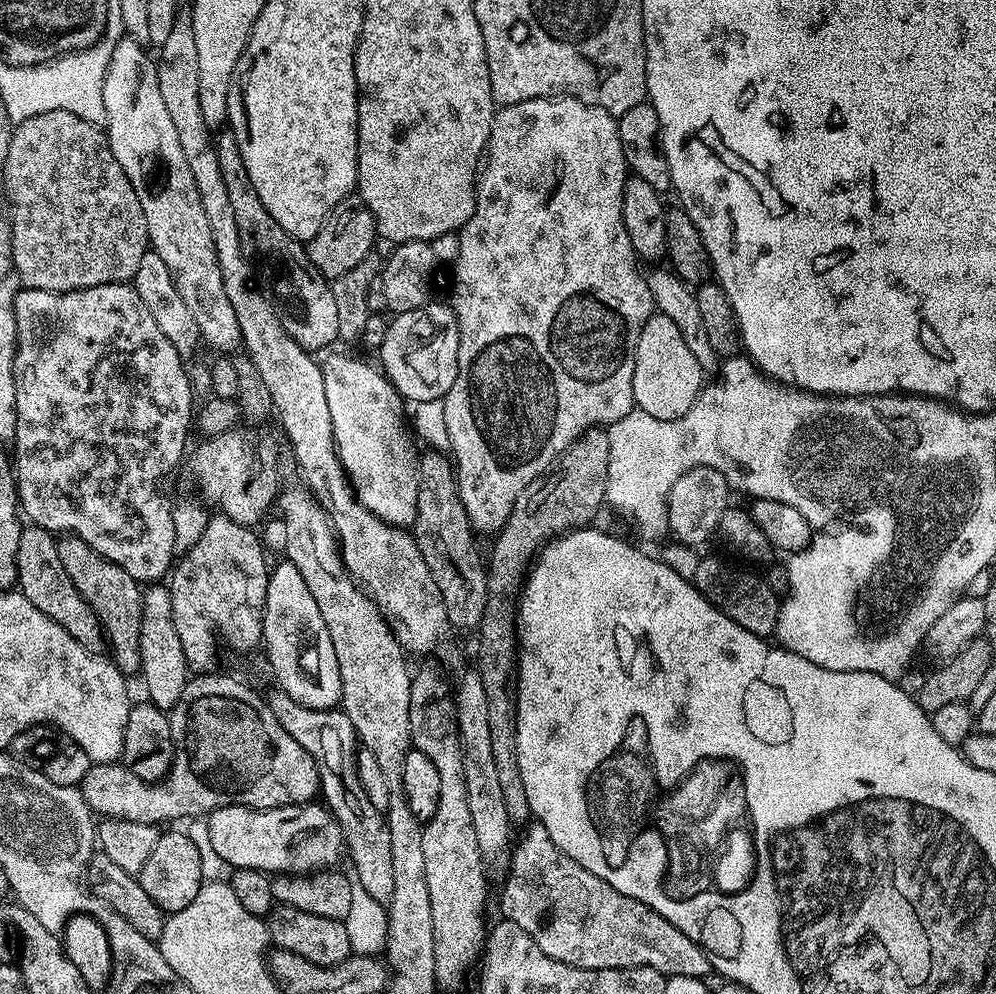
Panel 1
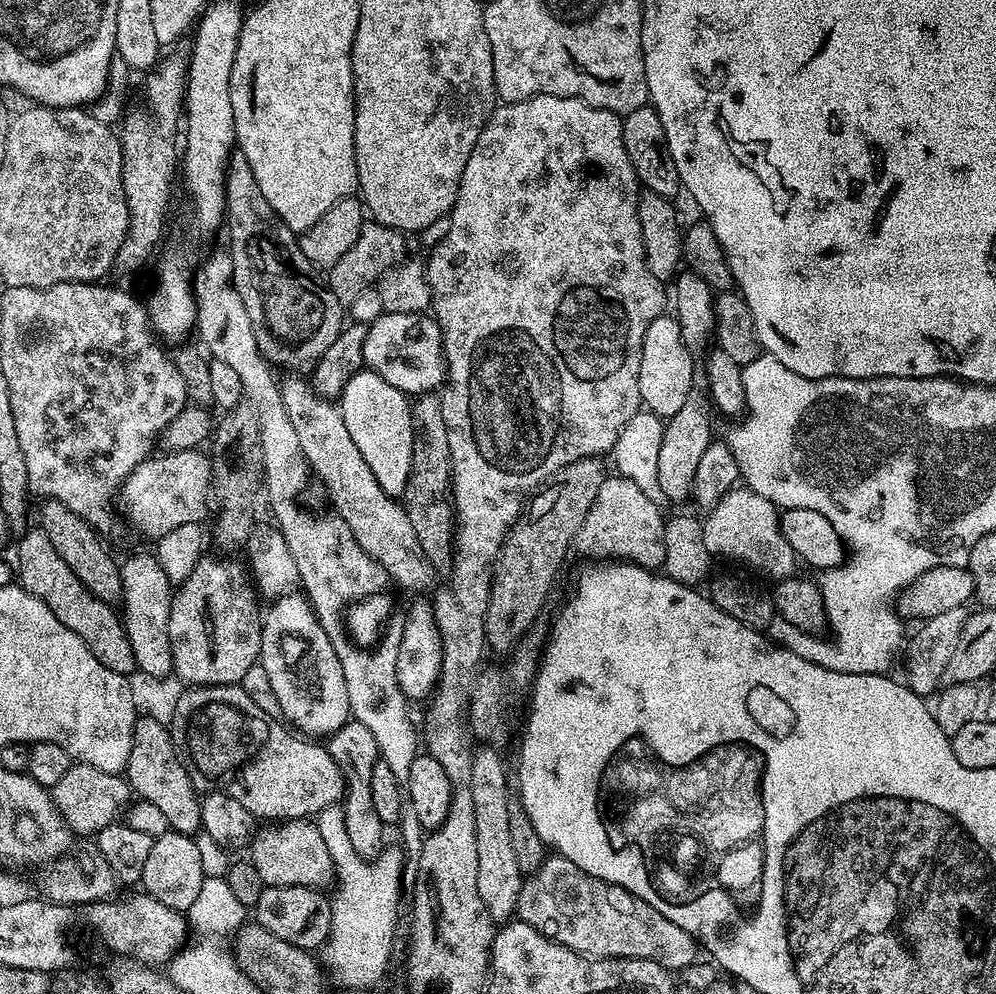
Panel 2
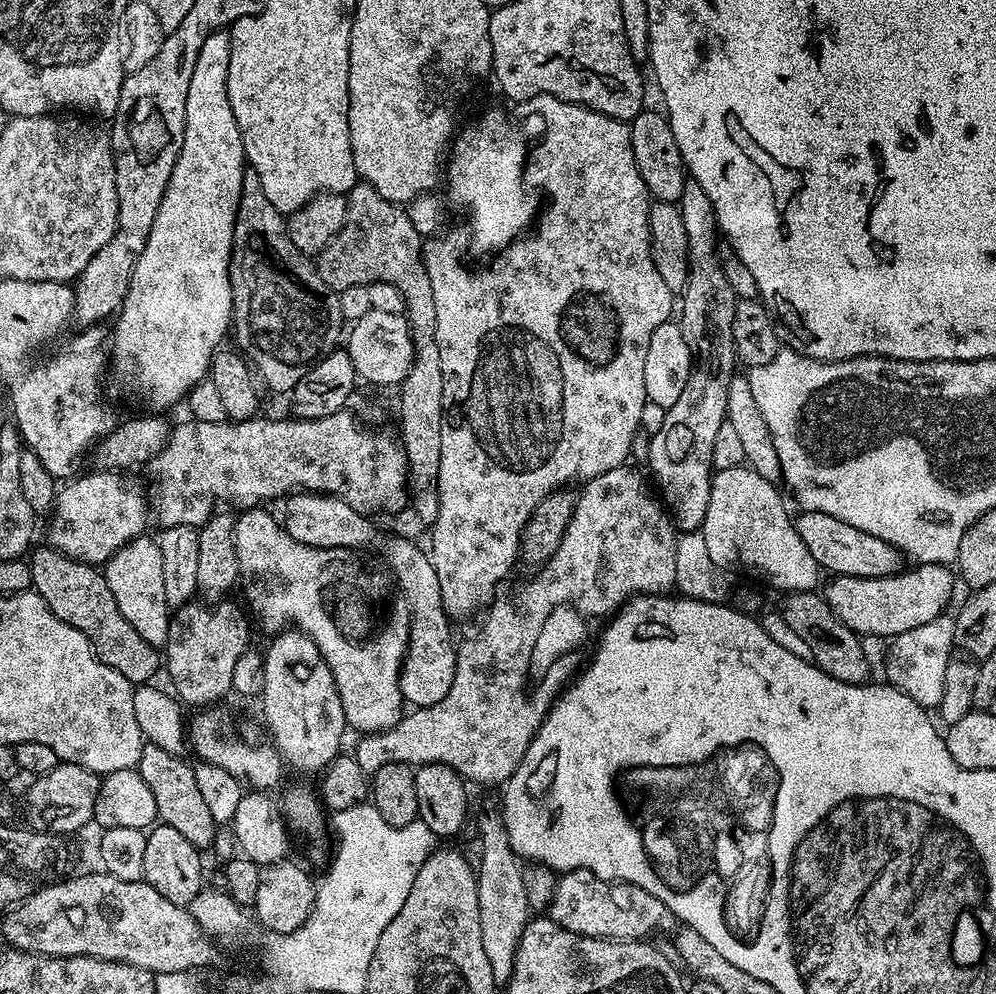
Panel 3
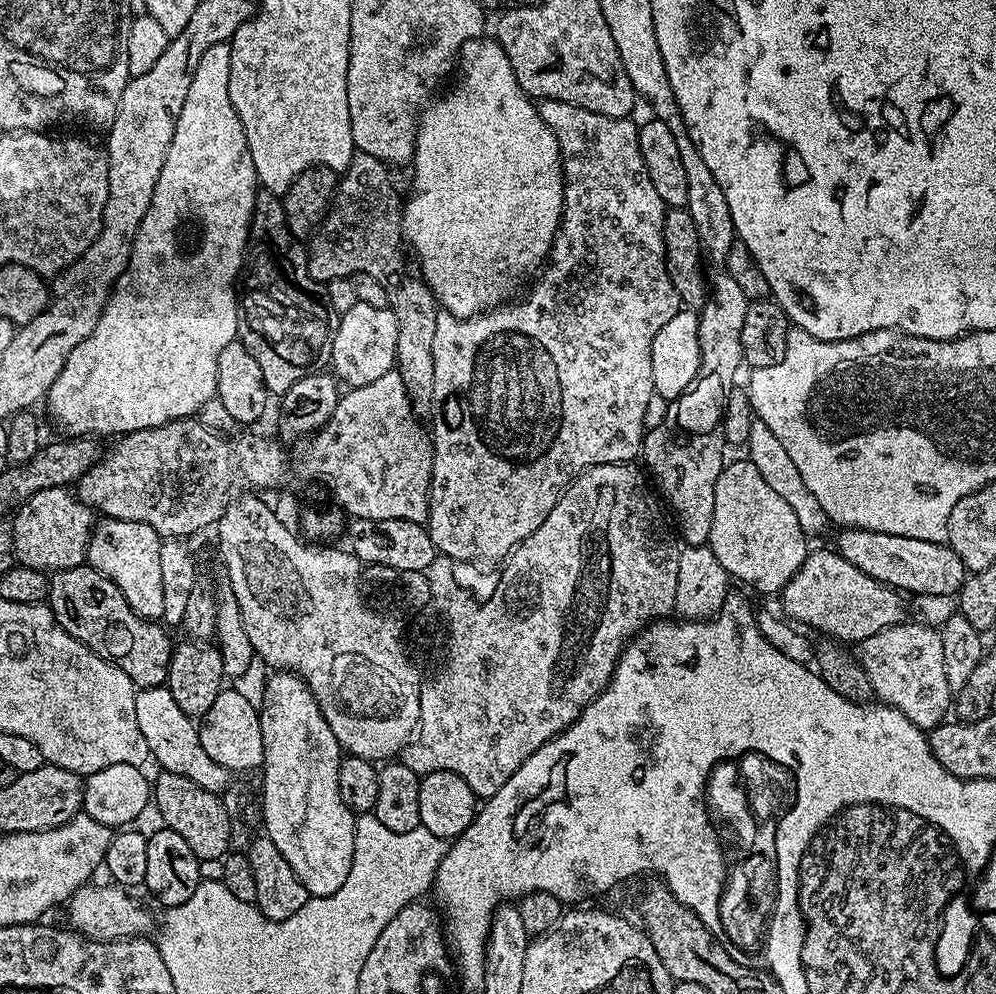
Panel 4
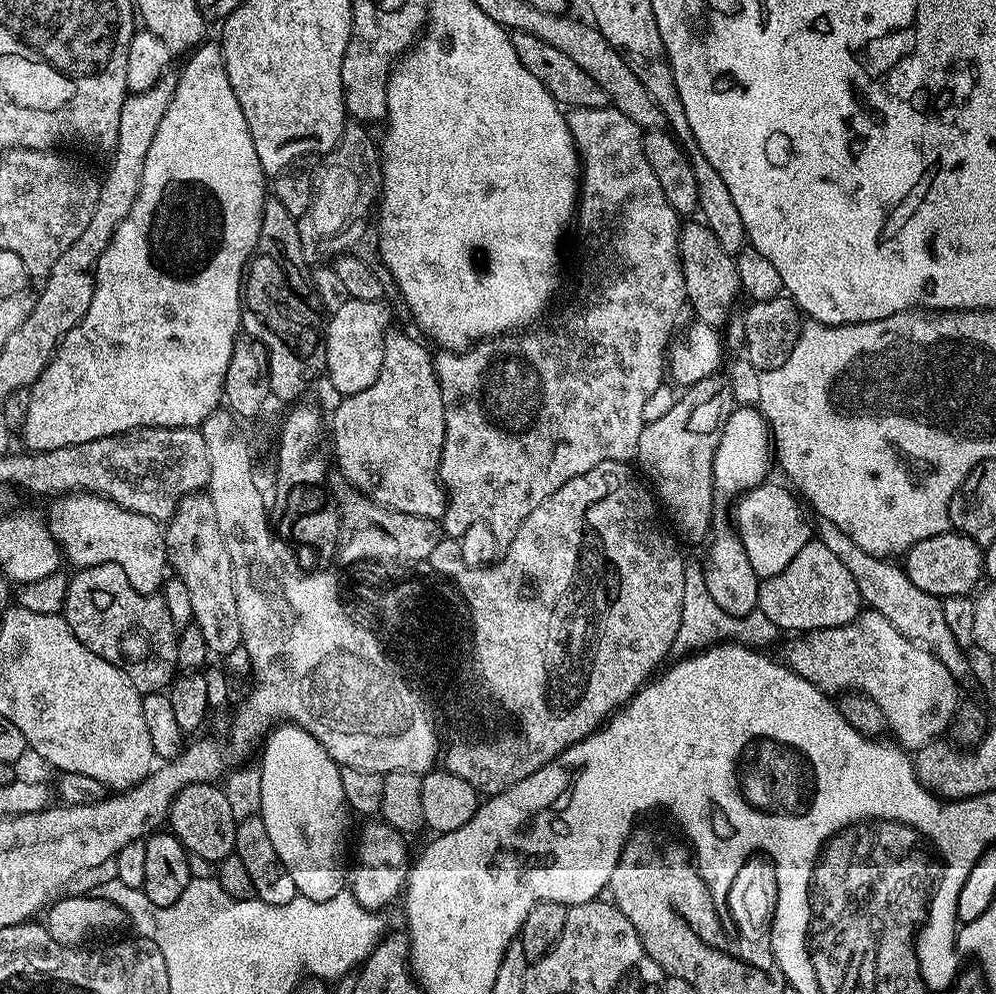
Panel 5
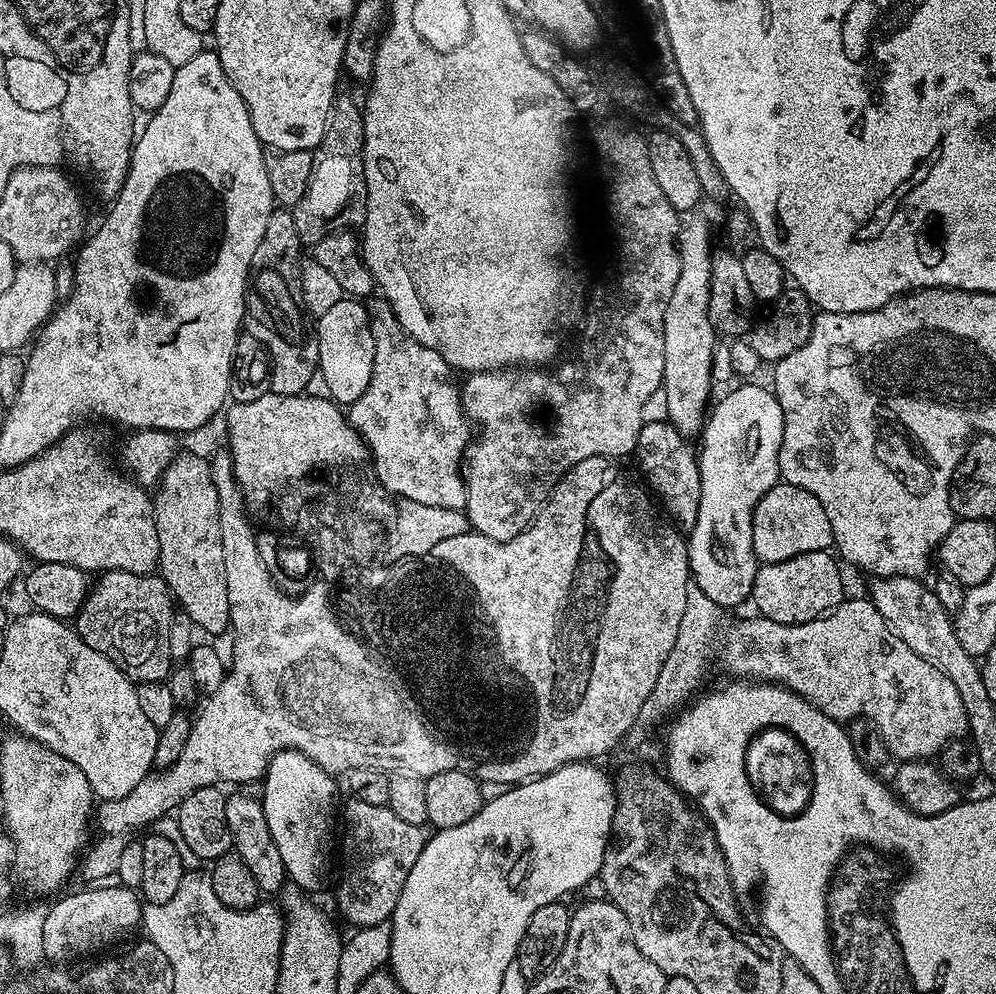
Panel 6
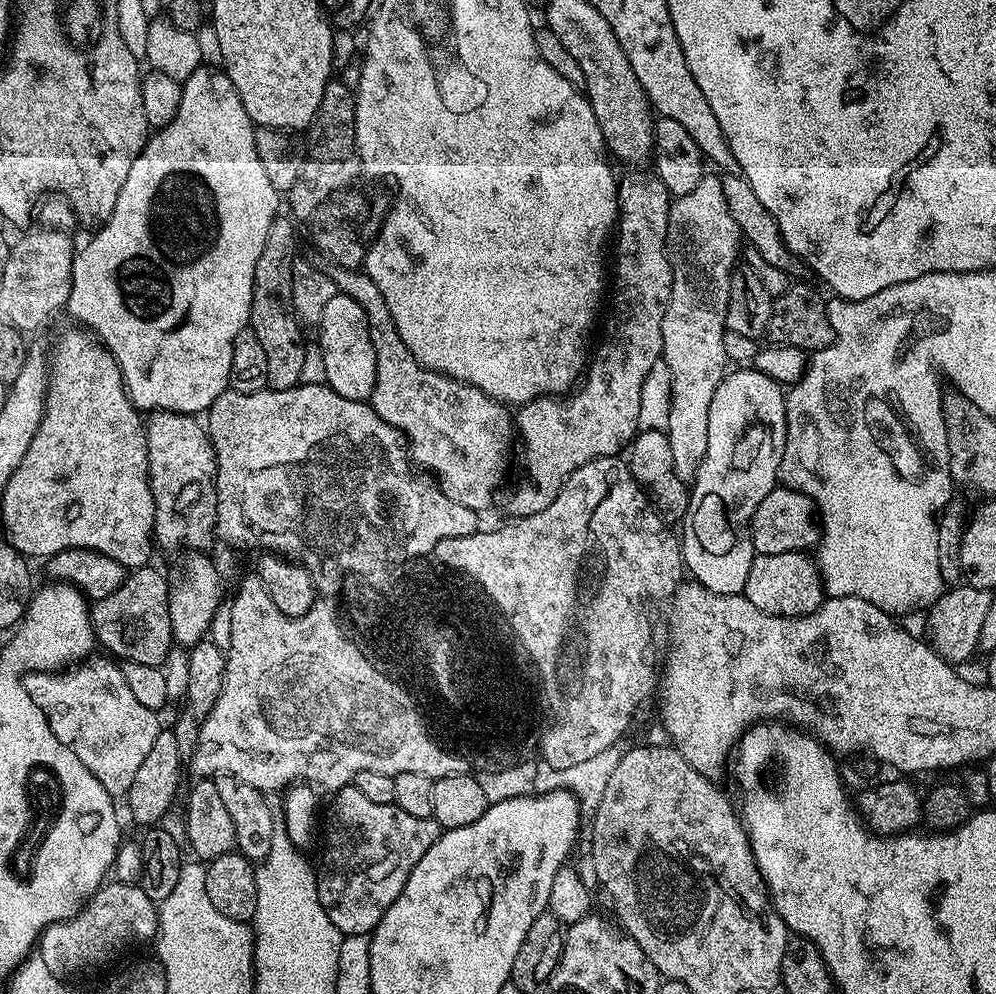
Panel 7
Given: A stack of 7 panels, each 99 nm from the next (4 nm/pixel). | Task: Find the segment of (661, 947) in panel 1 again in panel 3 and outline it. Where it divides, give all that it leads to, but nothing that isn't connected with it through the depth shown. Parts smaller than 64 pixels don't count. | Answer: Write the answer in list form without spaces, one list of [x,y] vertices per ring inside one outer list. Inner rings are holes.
[[[575,868],[557,879],[554,898],[548,903],[546,912],[558,927],[568,932],[605,940],[644,940],[670,921],[667,906],[658,902],[654,894],[633,884],[603,880],[589,868]]]

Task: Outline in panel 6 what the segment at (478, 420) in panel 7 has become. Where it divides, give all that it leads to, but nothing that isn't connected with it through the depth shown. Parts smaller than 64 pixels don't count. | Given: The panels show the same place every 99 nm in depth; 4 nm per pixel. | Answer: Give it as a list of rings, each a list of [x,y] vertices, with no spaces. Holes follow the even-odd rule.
[[[376,294],[366,305],[374,340],[373,372],[365,393],[347,409],[348,420],[367,444],[376,479],[386,491],[402,500],[422,502],[422,506],[463,510],[466,486],[462,461],[470,443],[470,421],[464,415],[461,389],[452,385],[453,373],[442,354],[438,354],[438,350],[430,350],[430,346],[422,346],[422,342],[406,334],[388,300]]]

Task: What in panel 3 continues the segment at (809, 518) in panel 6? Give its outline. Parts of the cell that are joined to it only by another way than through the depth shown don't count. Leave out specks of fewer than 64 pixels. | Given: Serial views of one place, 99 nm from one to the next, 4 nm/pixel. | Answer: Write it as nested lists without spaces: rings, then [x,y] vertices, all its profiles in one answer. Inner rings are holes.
[[[747,466],[719,469],[712,477],[710,506],[706,506],[702,539],[706,542],[711,561],[722,569],[741,568],[742,571],[765,580],[770,587],[777,588],[780,594],[811,592],[817,587],[815,584],[819,582],[820,576],[822,577],[822,569],[818,562],[814,562],[810,550],[806,550],[802,538],[798,538],[793,513],[788,513],[776,487],[773,481],[762,478],[762,474]]]

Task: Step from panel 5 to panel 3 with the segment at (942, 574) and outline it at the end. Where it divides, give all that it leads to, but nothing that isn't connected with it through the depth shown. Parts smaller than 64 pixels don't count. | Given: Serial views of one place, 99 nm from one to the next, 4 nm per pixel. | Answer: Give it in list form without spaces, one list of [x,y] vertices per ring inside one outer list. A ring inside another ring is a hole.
[[[801,511],[799,515],[794,520],[798,538],[802,538],[806,550],[810,550],[814,562],[818,562],[825,573],[877,579],[879,576],[893,576],[905,567],[905,557],[897,548],[890,546],[890,542],[882,542],[882,538],[866,534],[866,530],[850,526],[850,522],[834,518],[834,514]]]

